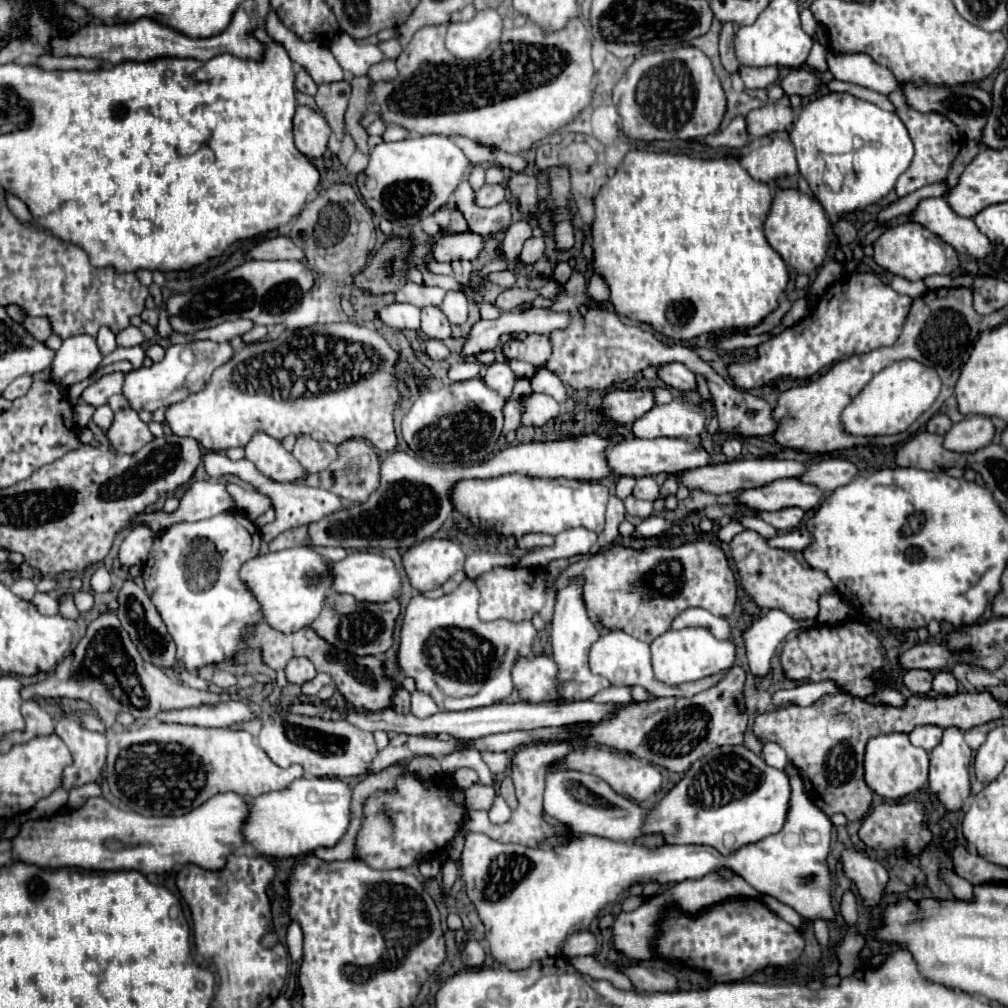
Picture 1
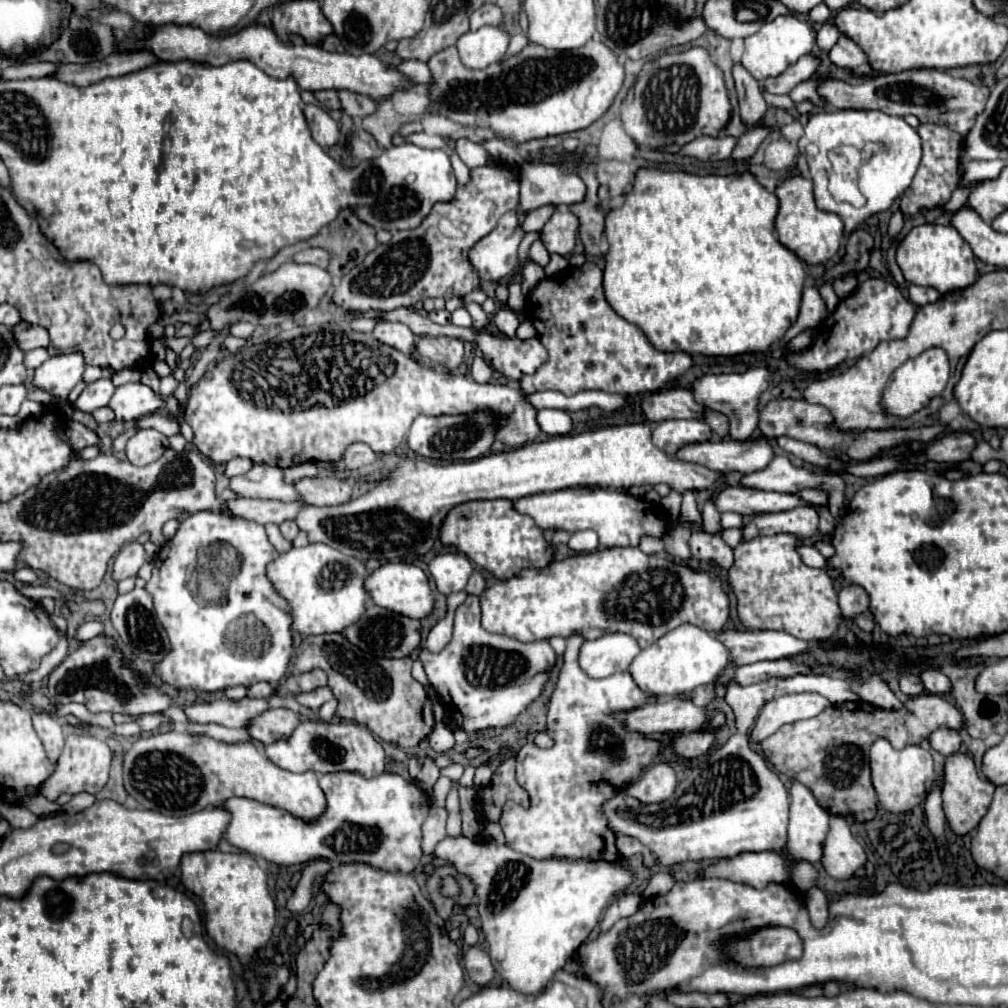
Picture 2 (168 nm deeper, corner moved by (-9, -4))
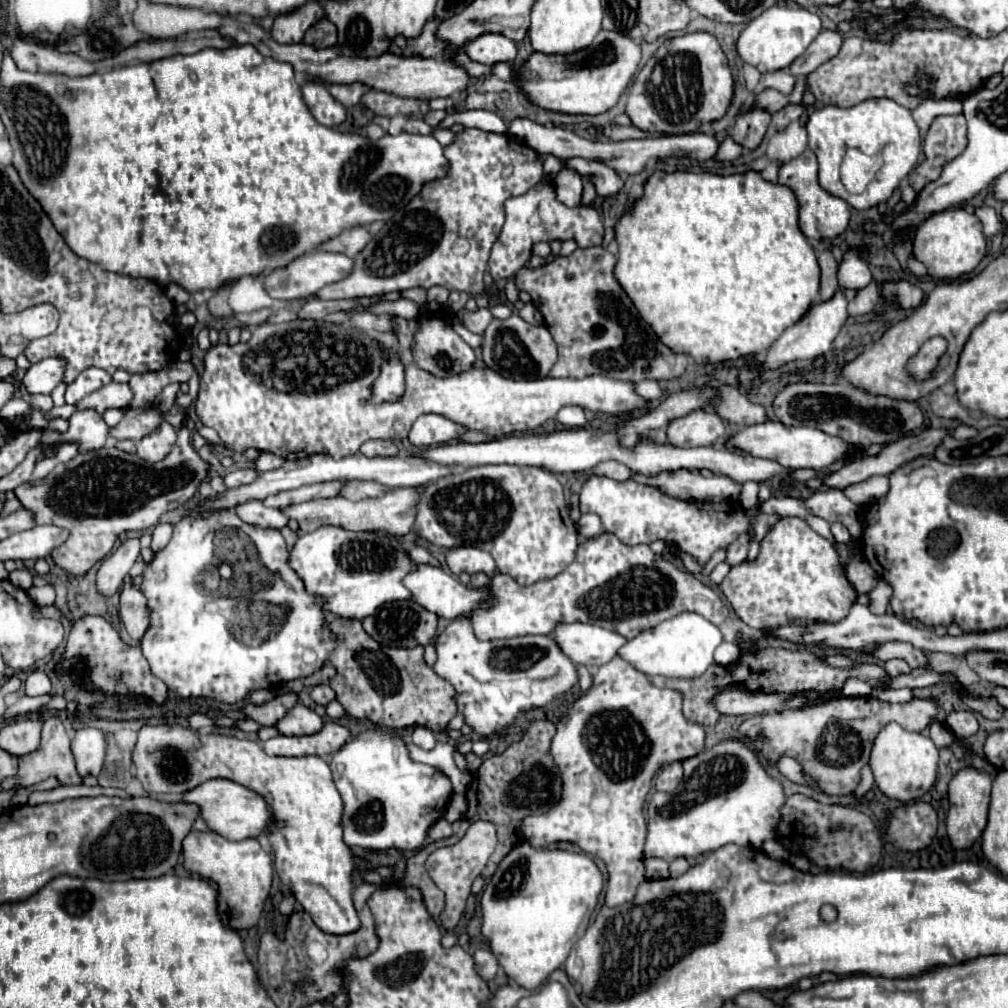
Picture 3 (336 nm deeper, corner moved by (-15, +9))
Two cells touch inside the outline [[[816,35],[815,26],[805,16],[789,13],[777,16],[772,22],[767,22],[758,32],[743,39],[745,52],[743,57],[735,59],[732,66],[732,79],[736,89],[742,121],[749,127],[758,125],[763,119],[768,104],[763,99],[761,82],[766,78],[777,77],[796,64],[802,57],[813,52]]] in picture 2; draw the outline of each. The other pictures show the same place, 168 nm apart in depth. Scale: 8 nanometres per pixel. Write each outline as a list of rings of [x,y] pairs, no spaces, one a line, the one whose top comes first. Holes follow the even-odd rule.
[[[789,13],[777,16],[772,22],[767,22],[759,28],[758,32],[743,39],[745,44],[745,52],[743,57],[739,56],[741,65],[747,69],[753,78],[762,82],[766,78],[777,77],[796,64],[802,57],[813,52],[815,46],[816,35],[815,26],[805,16]]]
[[[739,59],[732,66],[732,79],[736,89],[742,121],[749,127],[758,125],[763,119],[768,104],[763,99],[761,82],[753,78]]]

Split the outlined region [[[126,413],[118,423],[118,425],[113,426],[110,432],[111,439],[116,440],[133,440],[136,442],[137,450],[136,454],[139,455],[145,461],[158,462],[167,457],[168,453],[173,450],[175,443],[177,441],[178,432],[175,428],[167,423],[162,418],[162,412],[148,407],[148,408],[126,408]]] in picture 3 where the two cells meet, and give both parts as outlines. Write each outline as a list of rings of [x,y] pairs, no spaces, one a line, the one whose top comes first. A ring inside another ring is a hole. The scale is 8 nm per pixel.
[[[152,407],[126,408],[126,411],[122,421],[111,429],[110,436],[113,441],[129,439],[139,442],[147,434],[159,430],[161,422],[164,421],[164,413]]]
[[[163,421],[159,430],[147,434],[147,437],[143,437],[139,442],[136,442],[136,454],[145,461],[161,461],[173,450],[177,435],[178,432],[175,431],[175,428],[170,423]]]

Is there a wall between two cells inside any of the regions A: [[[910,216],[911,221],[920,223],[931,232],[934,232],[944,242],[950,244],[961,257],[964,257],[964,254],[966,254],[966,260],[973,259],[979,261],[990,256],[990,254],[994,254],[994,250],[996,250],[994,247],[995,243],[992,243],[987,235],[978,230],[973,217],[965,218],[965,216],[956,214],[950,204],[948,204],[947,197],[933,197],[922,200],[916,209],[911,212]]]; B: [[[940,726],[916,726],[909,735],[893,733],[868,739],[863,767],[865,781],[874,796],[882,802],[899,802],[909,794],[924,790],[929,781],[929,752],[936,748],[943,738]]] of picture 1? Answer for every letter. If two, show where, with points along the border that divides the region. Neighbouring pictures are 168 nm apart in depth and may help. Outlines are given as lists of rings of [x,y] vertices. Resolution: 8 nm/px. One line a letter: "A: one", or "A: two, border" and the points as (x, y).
A: one
B: two, border (909, 735), (908, 739), (911, 743), (923, 747), (928, 752)

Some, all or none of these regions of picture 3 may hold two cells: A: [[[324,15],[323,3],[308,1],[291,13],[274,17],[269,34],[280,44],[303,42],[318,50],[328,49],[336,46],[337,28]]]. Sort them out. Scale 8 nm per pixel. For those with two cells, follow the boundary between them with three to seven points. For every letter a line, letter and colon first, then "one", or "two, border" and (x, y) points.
A: two, border (323, 18), (319, 18), (303, 34), (302, 41)

